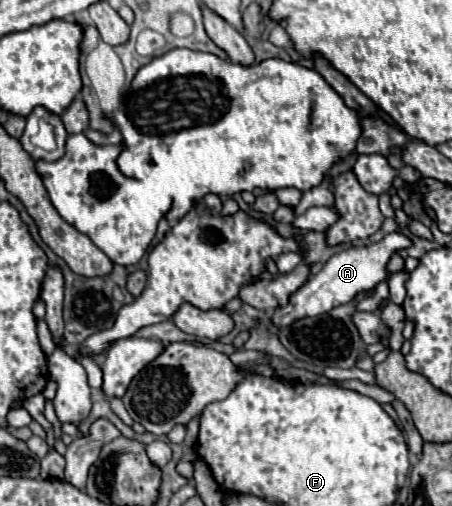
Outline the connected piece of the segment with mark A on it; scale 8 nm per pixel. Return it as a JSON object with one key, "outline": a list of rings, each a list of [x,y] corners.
{"outline":[[[400,231],[384,235],[378,243],[364,245],[364,247],[350,247],[342,253],[336,253],[328,259],[328,263],[320,269],[320,273],[310,275],[306,283],[290,295],[290,301],[286,307],[278,307],[272,315],[272,321],[276,327],[286,327],[302,317],[316,317],[320,313],[328,313],[328,309],[334,309],[336,305],[344,305],[354,301],[360,293],[372,291],[378,283],[388,279],[388,263],[392,255],[400,253],[402,249],[412,247],[412,239],[406,237]]]}

